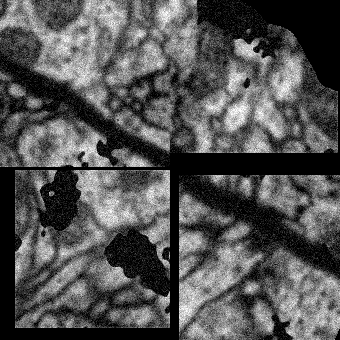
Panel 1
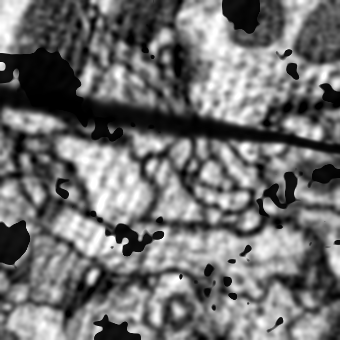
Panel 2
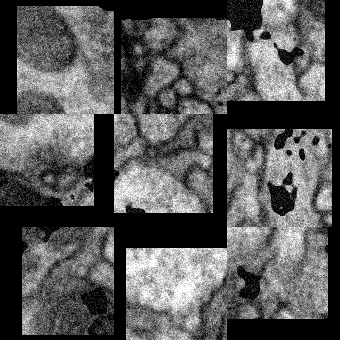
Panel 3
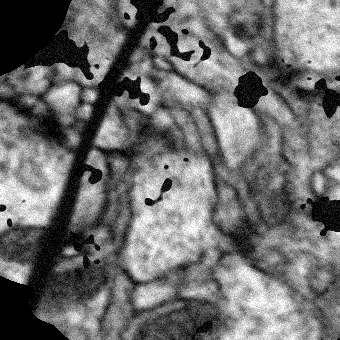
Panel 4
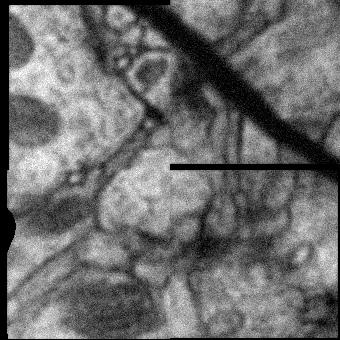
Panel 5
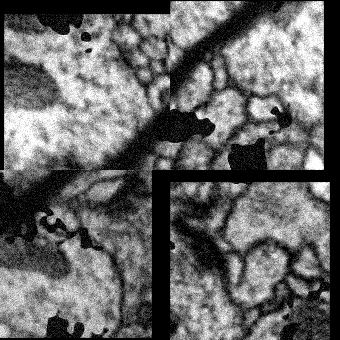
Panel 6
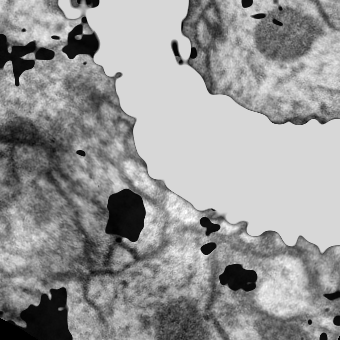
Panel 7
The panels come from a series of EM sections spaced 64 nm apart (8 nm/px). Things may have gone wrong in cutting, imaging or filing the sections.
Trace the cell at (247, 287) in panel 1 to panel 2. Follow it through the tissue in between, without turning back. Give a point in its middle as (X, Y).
(92, 275)

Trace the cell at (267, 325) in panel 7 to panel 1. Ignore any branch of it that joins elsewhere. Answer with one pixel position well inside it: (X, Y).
(331, 115)

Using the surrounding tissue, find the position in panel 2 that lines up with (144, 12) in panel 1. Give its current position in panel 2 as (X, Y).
(339, 113)

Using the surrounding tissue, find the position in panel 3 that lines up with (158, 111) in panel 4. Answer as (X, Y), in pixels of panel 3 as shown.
(207, 151)

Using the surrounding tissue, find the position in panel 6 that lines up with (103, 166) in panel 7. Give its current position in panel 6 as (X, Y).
(183, 158)

